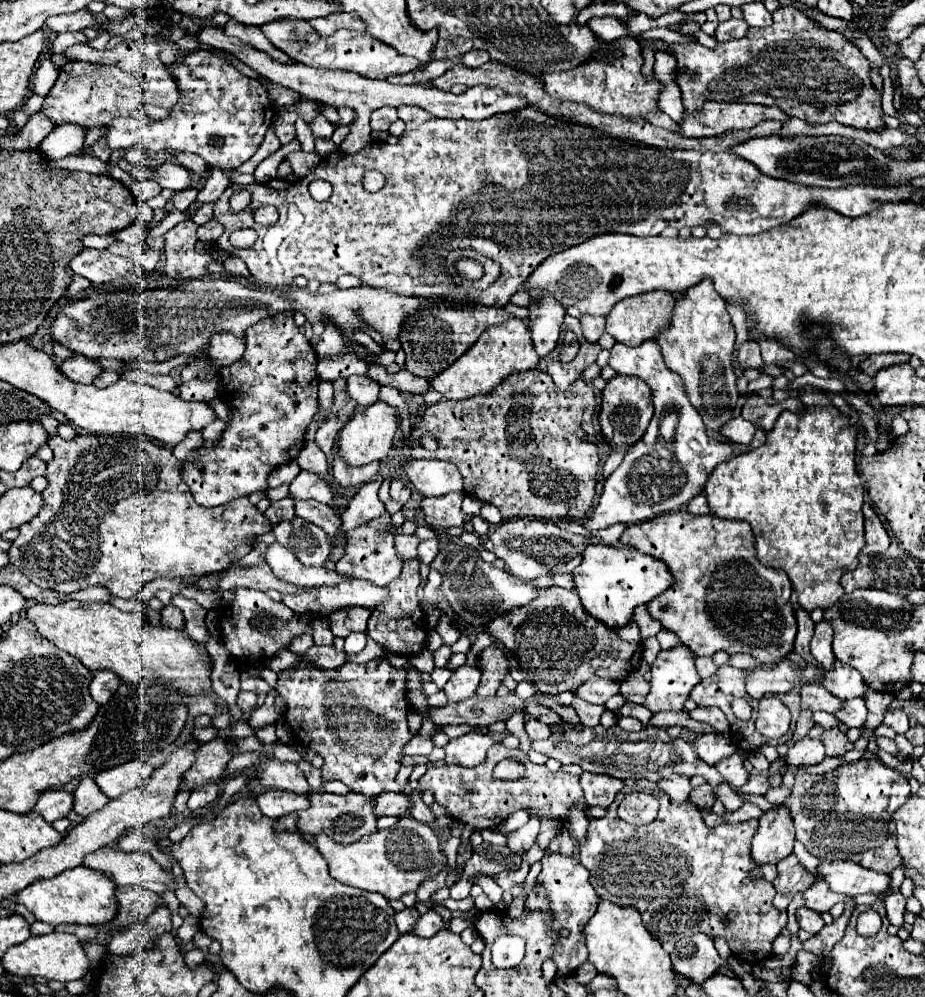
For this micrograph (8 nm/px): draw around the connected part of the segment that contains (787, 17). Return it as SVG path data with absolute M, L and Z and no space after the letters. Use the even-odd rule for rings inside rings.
M778 8L774 12L774 24L768 26L768 28L750 28L748 30L748 36L740 38L740 40L732 40L732 42L724 42L724 44L718 44L718 48L704 48L702 44L688 44L688 46L682 46L682 44L676 44L670 48L670 52L676 56L678 60L678 70L686 70L688 74L696 72L696 80L690 80L688 76L678 76L676 82L682 90L682 98L698 98L706 92L718 92L718 100L724 100L724 102L758 102L758 104L768 104L768 106L778 106L782 108L784 112L788 112L788 116L796 116L800 120L806 120L808 124L826 124L826 122L840 122L840 124L846 124L846 126L854 126L854 128L866 128L866 130L872 130L872 128L882 128L882 108L880 108L880 94L874 90L872 82L870 82L870 76L868 76L868 60L866 56L854 46L850 44L848 40L844 40L844 36L840 36L838 32L830 32L822 26L818 26L812 18L804 16L802 12L798 12L796 8Z

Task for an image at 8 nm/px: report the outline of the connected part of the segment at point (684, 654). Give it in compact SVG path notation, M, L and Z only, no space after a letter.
M686 646L660 650L652 662L650 692L644 706L656 714L662 710L684 710L690 690L700 682L694 668L694 654Z

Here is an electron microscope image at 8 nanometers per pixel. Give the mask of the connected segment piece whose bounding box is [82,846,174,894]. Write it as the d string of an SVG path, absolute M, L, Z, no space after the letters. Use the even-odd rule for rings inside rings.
M104 846L84 858L82 866L102 872L118 886L140 884L156 894L174 890L174 876L166 874L146 852L122 852Z

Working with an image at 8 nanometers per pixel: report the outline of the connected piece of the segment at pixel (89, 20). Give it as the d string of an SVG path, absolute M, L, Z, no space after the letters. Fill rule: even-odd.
M78 10L74 14L62 14L62 16L50 16L46 18L44 26L52 32L78 32L84 28L98 28L96 18L88 10Z

